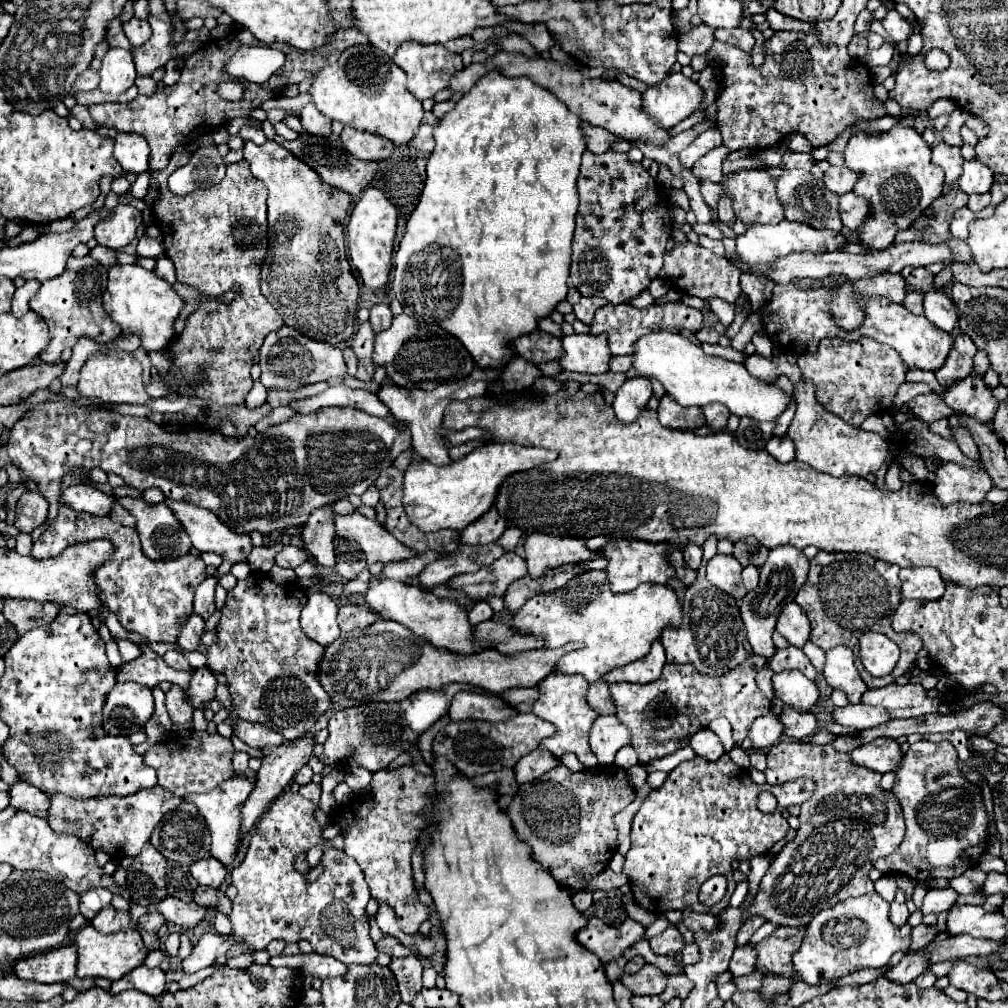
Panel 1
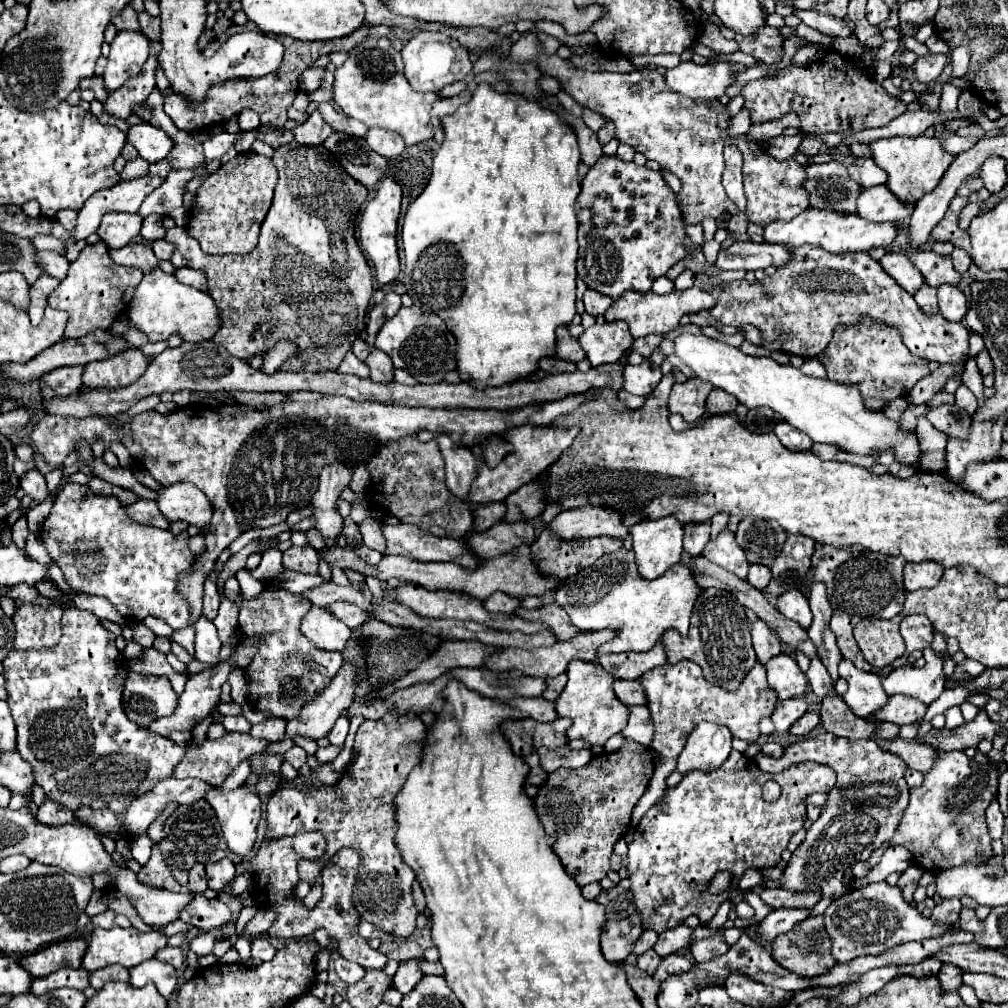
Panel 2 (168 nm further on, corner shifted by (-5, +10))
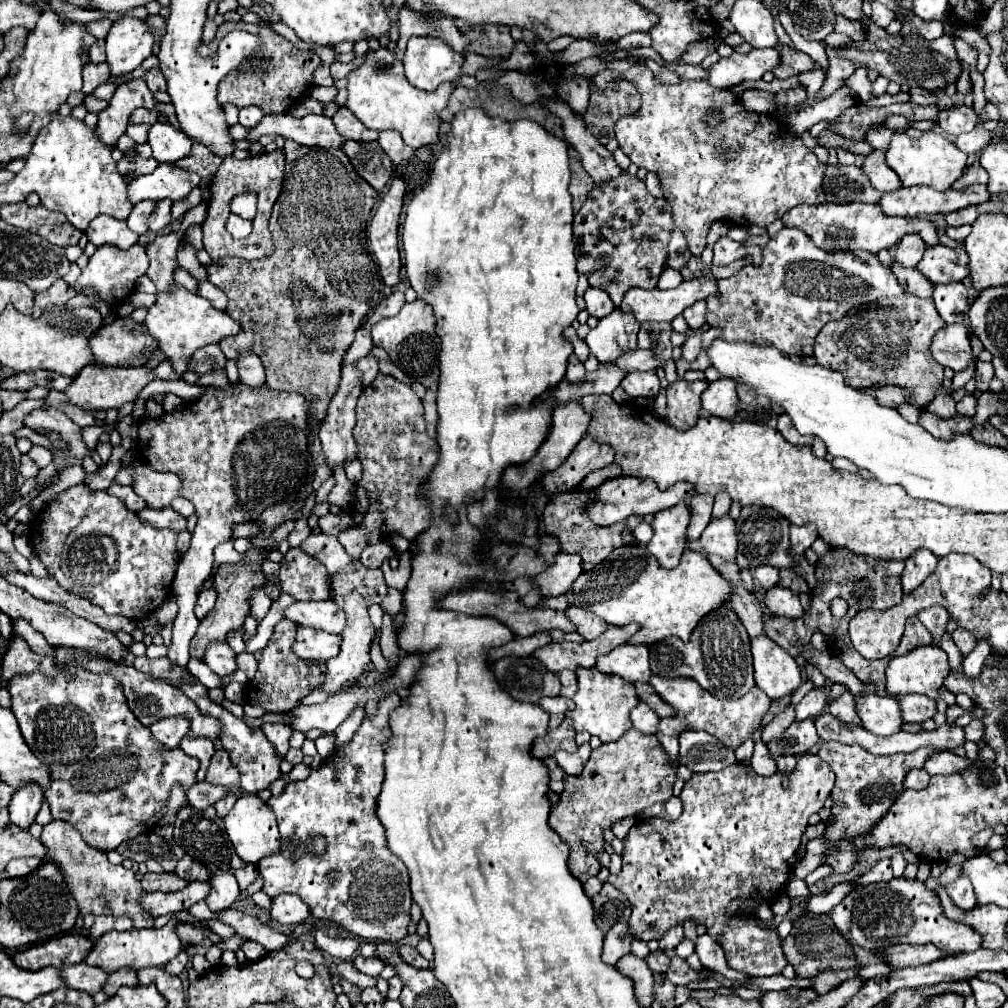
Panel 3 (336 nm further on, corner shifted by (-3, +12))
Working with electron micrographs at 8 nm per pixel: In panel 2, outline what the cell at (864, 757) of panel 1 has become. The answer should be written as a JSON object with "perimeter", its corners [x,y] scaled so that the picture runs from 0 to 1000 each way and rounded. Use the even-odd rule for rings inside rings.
{"perimeter":[[[893,730],[881,734],[881,746],[893,750],[903,762],[911,764],[911,766],[921,766],[925,764],[927,756],[929,756],[929,744],[925,744],[923,740],[913,740],[905,734],[897,734]]]}

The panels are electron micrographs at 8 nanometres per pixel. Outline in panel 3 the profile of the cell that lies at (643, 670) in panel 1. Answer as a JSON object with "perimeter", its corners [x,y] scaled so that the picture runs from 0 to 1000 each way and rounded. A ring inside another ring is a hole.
{"perimeter":[[[617,639],[607,647],[593,651],[591,663],[599,669],[611,669],[621,677],[643,677],[647,669],[643,643],[627,639]]]}

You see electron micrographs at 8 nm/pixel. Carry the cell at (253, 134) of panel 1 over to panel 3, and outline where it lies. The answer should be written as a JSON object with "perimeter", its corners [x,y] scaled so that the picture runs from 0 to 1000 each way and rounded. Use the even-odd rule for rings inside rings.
{"perimeter":[[[254,105],[240,107],[240,109],[238,109],[238,123],[240,123],[242,127],[250,127],[252,123],[256,123],[256,121],[260,119],[260,115],[262,115],[262,111],[260,111],[258,107],[254,107]]]}

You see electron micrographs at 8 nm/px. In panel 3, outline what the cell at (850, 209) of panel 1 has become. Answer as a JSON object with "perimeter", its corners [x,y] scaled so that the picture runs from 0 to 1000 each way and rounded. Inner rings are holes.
{"perimeter":[[[968,183],[964,188],[937,188],[931,190],[921,185],[891,187],[891,190],[877,190],[871,204],[879,214],[919,214],[919,212],[940,212],[958,204],[974,202],[982,196],[976,183]]]}

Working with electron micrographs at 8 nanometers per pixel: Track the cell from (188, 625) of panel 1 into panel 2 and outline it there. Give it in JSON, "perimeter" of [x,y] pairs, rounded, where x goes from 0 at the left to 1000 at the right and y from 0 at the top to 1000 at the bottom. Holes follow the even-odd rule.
{"perimeter":[[[202,611],[194,617],[194,655],[204,659],[216,659],[218,657],[218,643],[220,637],[216,635],[214,621],[206,617]]]}

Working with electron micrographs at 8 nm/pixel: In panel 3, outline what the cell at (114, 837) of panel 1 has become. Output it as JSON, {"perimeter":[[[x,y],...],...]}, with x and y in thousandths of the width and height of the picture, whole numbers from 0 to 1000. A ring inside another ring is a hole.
{"perimeter":[[[194,776],[187,782],[185,790],[187,790],[187,798],[192,800],[194,804],[202,804],[206,800],[210,800],[214,794],[218,794],[224,788],[224,782],[220,780],[212,780],[208,776]]]}

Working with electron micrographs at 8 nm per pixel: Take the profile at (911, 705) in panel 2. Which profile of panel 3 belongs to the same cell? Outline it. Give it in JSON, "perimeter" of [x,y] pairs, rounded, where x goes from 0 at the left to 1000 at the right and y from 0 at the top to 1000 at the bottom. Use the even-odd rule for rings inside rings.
{"perimeter":[[[891,690],[891,698],[895,704],[895,714],[897,716],[917,716],[929,708],[929,694],[921,690]]]}

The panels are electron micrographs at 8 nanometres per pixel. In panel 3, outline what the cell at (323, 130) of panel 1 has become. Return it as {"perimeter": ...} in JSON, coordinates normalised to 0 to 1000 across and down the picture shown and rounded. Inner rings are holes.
{"perimeter":[[[337,107],[333,113],[331,113],[331,125],[333,129],[341,135],[341,137],[347,137],[347,139],[359,139],[359,141],[369,141],[375,137],[375,131],[363,127],[357,119],[353,119],[353,115],[345,109],[345,107]]]}

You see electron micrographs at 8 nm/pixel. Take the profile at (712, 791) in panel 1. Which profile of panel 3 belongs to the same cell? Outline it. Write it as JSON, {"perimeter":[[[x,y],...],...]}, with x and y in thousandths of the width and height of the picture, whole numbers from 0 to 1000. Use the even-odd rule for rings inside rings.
{"perimeter":[[[808,748],[792,750],[788,766],[770,766],[764,772],[752,770],[742,758],[724,758],[714,766],[688,768],[677,782],[679,804],[673,813],[663,815],[657,812],[635,813],[627,819],[619,831],[617,865],[605,869],[603,875],[623,889],[627,909],[623,913],[625,925],[633,933],[655,933],[661,923],[677,917],[681,911],[688,911],[702,921],[702,927],[718,940],[724,960],[740,964],[742,968],[766,968],[774,966],[780,958],[780,950],[774,940],[774,931],[768,923],[754,921],[748,911],[738,911],[740,901],[758,891],[774,887],[782,875],[782,855],[796,833],[802,819],[802,812],[817,800],[817,794],[827,782],[827,766],[823,760]],[[728,891],[736,891],[736,903],[730,909],[720,909],[720,899]]]}

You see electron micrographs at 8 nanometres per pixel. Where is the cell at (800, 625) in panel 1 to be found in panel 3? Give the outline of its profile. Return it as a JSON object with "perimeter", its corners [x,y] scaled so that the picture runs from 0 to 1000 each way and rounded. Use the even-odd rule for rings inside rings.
{"perimeter":[[[768,581],[760,587],[758,597],[762,601],[762,605],[768,611],[780,611],[780,613],[794,613],[798,609],[796,599],[792,595],[790,587],[784,587],[784,583],[776,583],[776,581]]]}

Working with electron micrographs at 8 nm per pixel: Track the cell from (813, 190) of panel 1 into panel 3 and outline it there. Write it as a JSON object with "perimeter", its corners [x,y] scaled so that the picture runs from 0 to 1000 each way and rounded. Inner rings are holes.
{"perimeter":[[[819,165],[817,188],[821,190],[821,200],[841,202],[841,200],[859,200],[869,202],[875,190],[863,185],[861,175],[851,165]]]}

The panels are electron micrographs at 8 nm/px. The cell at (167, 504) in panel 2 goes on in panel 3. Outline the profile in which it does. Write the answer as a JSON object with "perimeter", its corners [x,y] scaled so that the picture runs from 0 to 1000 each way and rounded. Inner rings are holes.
{"perimeter":[[[132,450],[129,461],[133,470],[133,488],[141,492],[147,502],[169,502],[171,496],[179,492],[181,476],[169,468],[153,468],[144,457],[137,456],[138,453],[138,450]]]}

